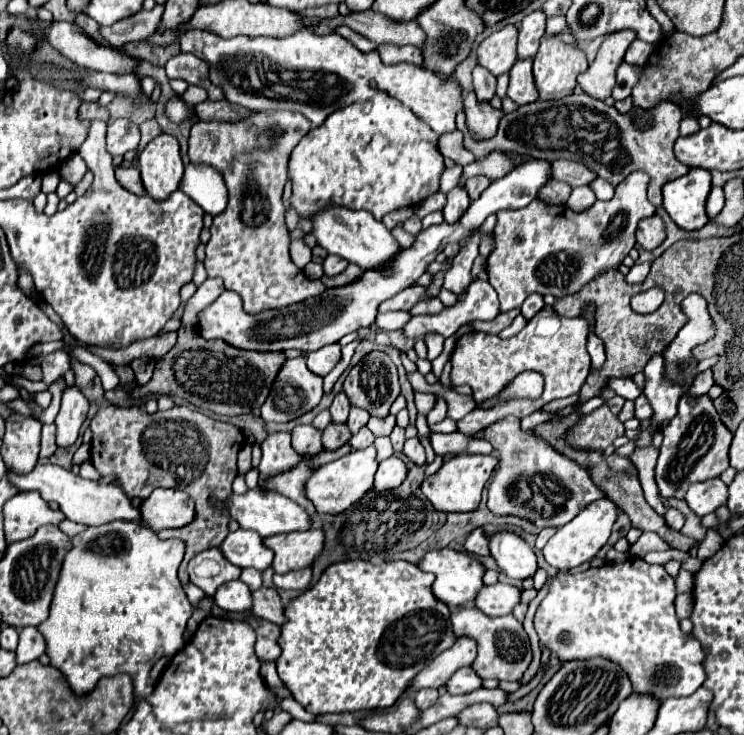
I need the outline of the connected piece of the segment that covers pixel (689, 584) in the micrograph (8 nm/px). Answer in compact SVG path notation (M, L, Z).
M681 568L674 581L676 581L676 593L686 593L693 588L693 573Z

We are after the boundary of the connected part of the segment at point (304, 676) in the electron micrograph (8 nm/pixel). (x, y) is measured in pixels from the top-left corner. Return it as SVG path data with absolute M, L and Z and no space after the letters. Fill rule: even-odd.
M344 561L344 563L336 563L330 565L324 575L320 577L320 581L316 585L312 585L308 591L304 591L300 597L296 597L288 607L286 607L286 623L282 625L282 637L280 637L280 647L282 647L282 655L276 659L278 665L278 675L284 681L284 685L290 689L292 697L310 713L318 715L318 713L344 713L344 711L364 711L364 709L384 709L396 703L396 699L410 687L412 679L436 657L440 655L444 649L452 647L456 637L452 633L452 623L450 623L450 607L436 599L436 595L432 593L432 583L434 583L434 575L422 571L418 565L408 563L408 561L388 561L388 563L380 563L380 565L372 565L370 561Z

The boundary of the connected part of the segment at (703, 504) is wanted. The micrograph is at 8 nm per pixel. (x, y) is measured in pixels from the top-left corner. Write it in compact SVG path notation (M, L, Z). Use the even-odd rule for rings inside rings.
M706 479L702 483L692 483L692 487L686 493L686 503L690 505L690 509L702 517L708 513L714 513L720 505L726 503L728 499L728 485L720 479Z

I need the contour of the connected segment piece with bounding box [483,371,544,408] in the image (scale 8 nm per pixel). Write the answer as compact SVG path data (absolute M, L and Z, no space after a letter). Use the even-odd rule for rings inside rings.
M524 371L520 375L516 375L496 397L485 400L483 402L484 408L490 408L504 399L512 399L512 397L518 397L518 399L538 399L544 391L544 377L536 371Z

